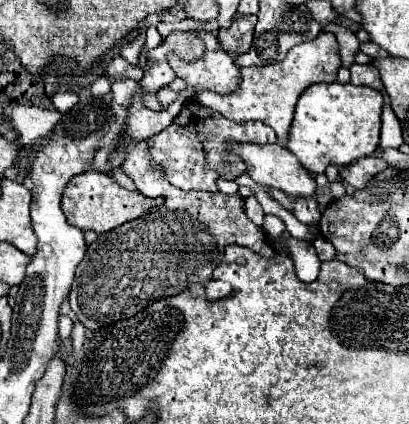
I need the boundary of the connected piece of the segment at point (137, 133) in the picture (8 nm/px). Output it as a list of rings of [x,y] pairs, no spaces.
[[[186,88],[164,111],[152,111],[152,109],[146,109],[146,107],[132,107],[128,117],[126,117],[124,137],[132,137],[132,139],[140,141],[144,137],[152,137],[152,135],[160,133],[166,125],[170,125],[174,121],[174,117],[179,114],[185,101],[192,96],[193,90]]]

